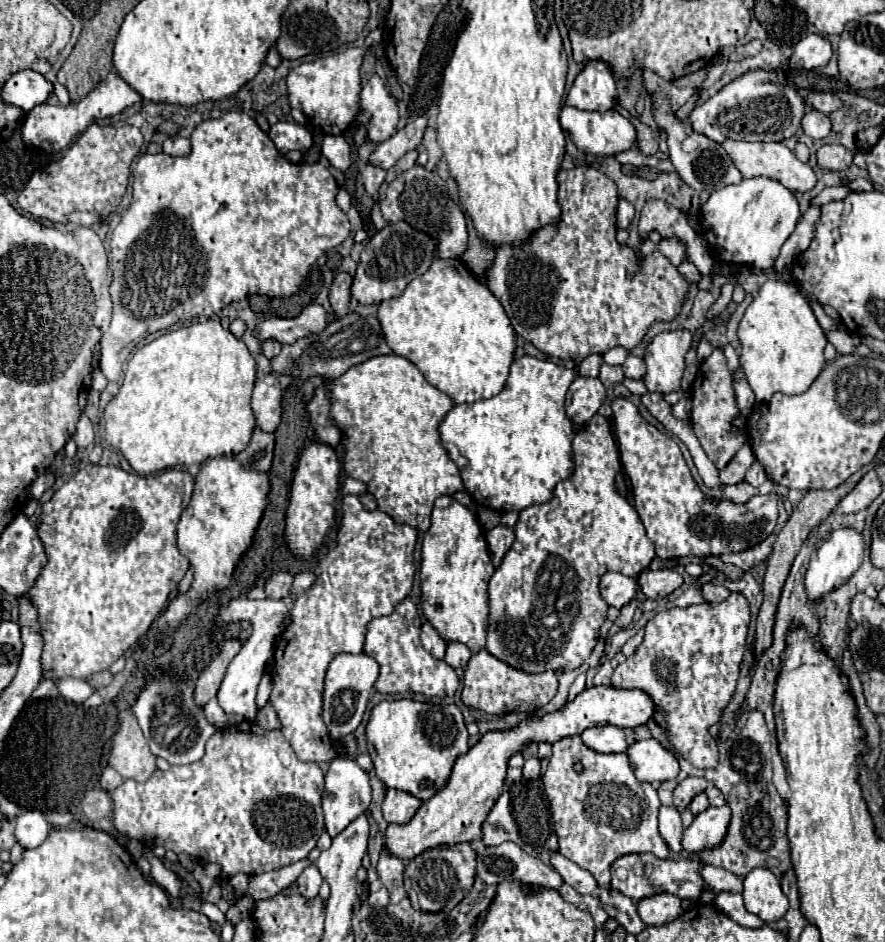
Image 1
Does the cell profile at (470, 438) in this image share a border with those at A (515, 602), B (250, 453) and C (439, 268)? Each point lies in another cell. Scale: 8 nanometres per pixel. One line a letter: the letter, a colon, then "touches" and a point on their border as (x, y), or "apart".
A: touches (561, 479)
B: apart
C: touches (493, 395)

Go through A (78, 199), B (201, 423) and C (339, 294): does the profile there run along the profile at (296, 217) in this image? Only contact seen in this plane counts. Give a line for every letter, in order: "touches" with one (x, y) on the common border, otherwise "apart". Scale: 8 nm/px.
A: touches (133, 163)
B: touches (125, 364)
C: apart

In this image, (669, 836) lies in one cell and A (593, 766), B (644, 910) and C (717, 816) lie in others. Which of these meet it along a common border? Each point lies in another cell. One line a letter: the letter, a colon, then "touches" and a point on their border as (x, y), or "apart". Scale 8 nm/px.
A: touches (660, 834)
B: apart
C: touches (680, 840)

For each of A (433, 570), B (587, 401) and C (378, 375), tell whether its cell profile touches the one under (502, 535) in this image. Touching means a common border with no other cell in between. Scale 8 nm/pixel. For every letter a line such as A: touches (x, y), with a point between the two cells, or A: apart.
A: touches (488, 551)
B: apart
C: apart

